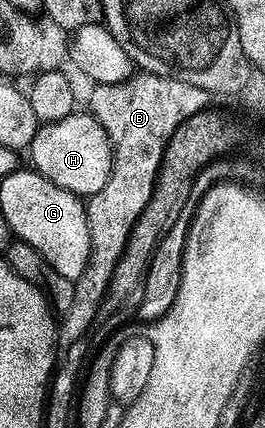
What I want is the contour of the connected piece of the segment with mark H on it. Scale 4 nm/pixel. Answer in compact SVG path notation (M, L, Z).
M75 110L60 122L42 124L32 138L28 155L34 163L31 165L44 178L64 190L75 192L80 198L89 198L100 191L104 182L108 182L114 161L114 149L110 147L104 126L86 110Z

